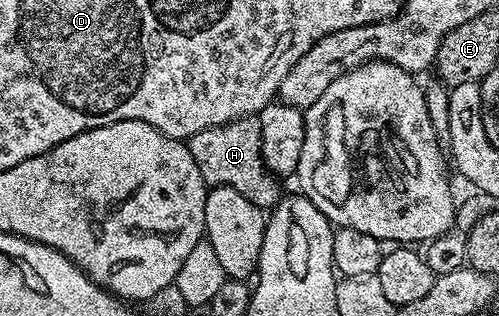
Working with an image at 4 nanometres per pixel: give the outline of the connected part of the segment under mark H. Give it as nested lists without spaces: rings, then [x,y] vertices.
[[[240,117],[237,121],[227,121],[225,125],[198,131],[198,135],[187,138],[186,144],[190,155],[194,155],[194,163],[198,163],[198,171],[202,171],[205,185],[234,187],[234,191],[246,195],[250,203],[265,211],[271,210],[280,200],[281,182],[276,174],[268,171],[264,160],[260,158],[262,135],[260,122],[256,117]]]

